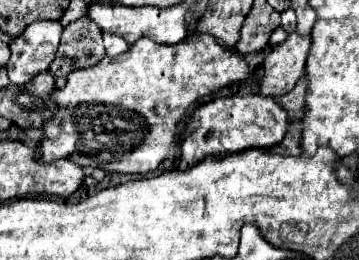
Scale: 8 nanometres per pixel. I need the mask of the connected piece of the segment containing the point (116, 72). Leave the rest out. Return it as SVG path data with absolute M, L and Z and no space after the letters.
M192 34L178 44L160 44L148 37L140 38L130 45L128 52L108 58L104 56L96 66L74 70L66 76L64 90L52 94L58 102L58 126L56 118L44 126L44 140L38 146L40 158L52 162L58 158L76 160L84 168L102 168L106 172L124 172L124 174L148 174L154 172L166 158L170 148L176 142L176 128L180 120L188 114L190 106L208 94L218 92L220 88L248 78L250 68L246 60L220 46L220 42L210 34Z

